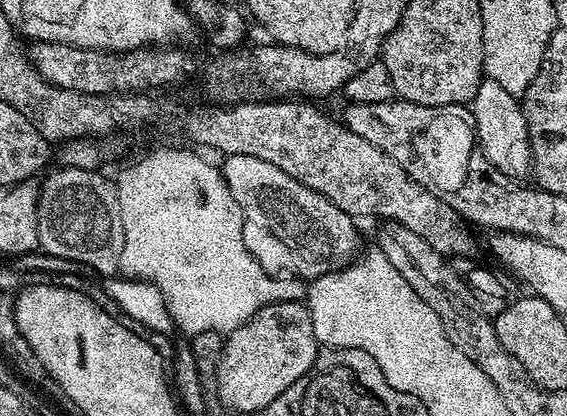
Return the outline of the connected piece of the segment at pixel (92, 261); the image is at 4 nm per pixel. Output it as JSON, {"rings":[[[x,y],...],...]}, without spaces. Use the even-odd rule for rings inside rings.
{"rings":[[[72,166],[58,168],[41,182],[39,207],[37,208],[38,249],[45,254],[65,257],[67,260],[79,261],[83,268],[96,270],[102,276],[119,274],[121,264],[121,248],[125,244],[125,232],[121,228],[121,208],[119,207],[119,191],[116,183],[98,169],[82,170]]]}

